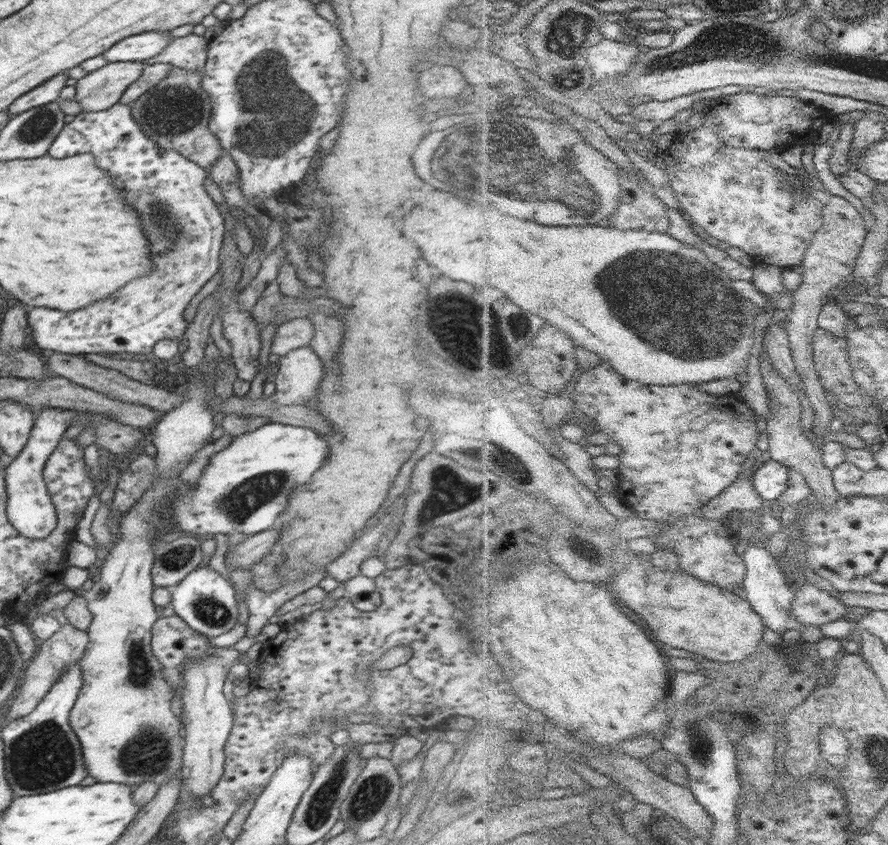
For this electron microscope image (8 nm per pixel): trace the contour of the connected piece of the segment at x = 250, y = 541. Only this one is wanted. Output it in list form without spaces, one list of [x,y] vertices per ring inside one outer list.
[[[270,528],[248,536],[237,546],[232,546],[226,553],[226,567],[250,568],[264,555],[276,551],[279,530]]]

